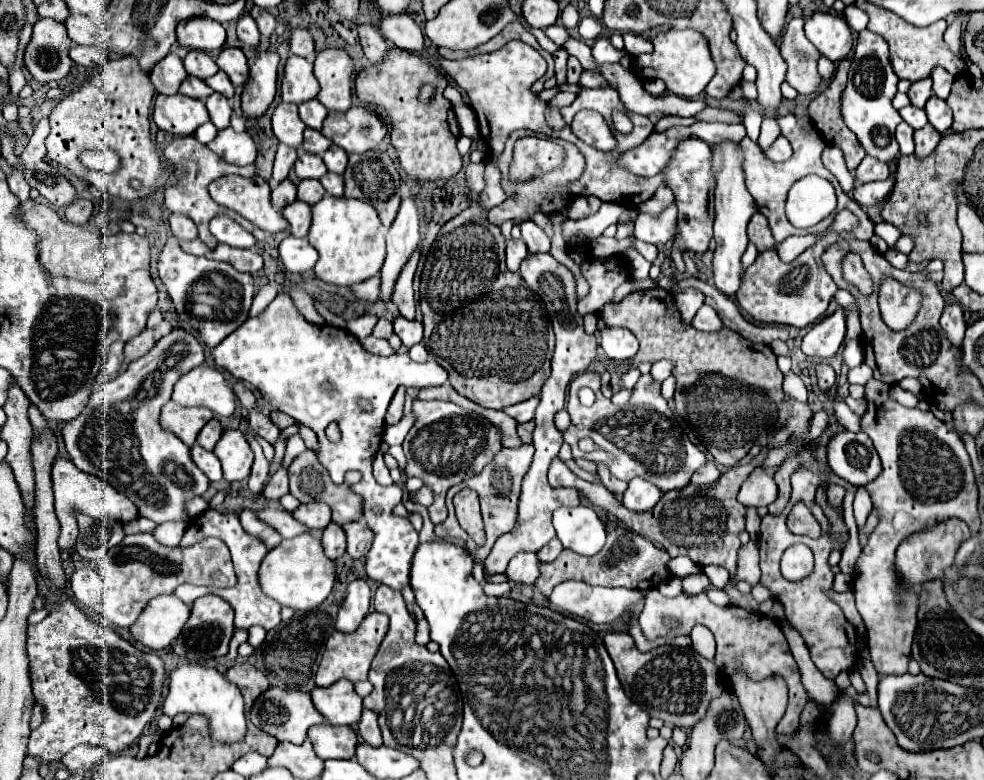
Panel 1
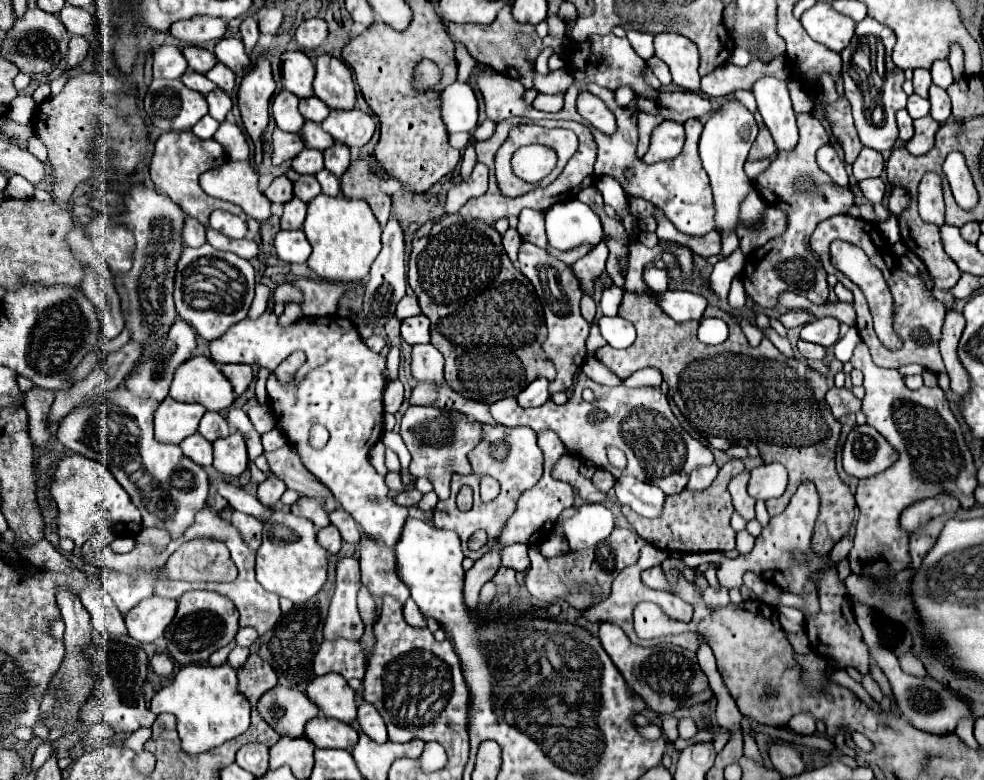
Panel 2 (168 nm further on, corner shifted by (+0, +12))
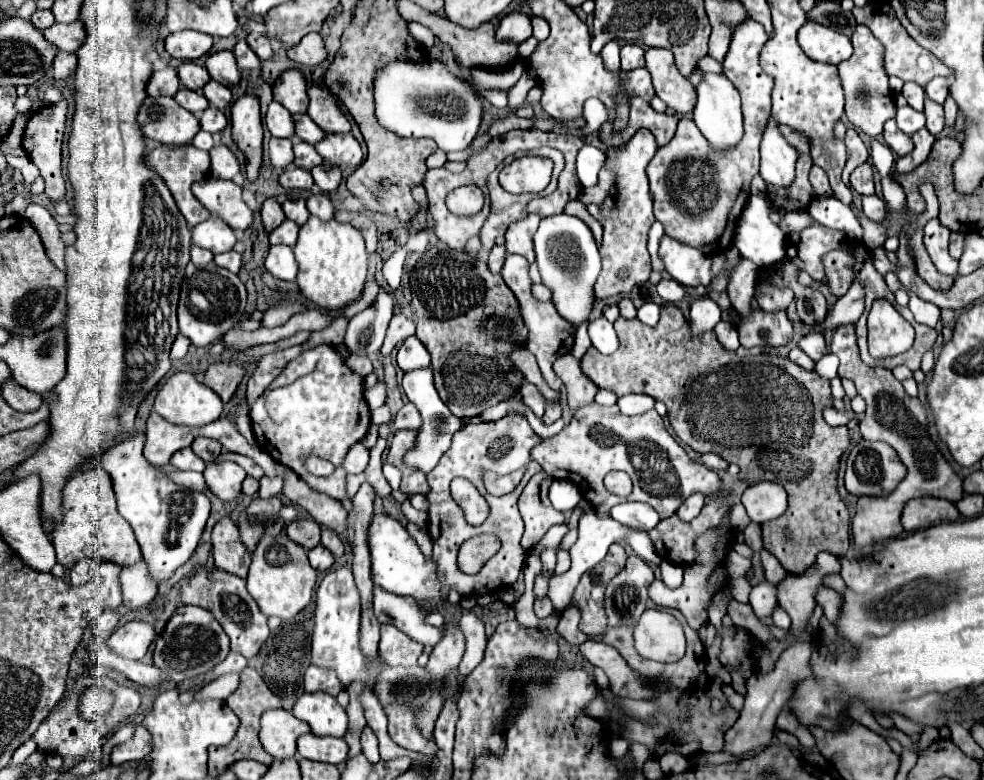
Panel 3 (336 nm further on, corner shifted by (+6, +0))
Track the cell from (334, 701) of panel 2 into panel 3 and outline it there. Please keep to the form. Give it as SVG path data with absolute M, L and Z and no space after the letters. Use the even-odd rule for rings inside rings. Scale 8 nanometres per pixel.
M316 691L304 693L294 705L294 715L306 721L314 735L344 737L348 729L348 715L336 697Z

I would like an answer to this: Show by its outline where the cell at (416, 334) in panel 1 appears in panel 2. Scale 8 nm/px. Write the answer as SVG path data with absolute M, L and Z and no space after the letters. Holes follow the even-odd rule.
M426 315L410 317L402 321L402 339L408 345L418 345L418 343L430 343L430 321Z

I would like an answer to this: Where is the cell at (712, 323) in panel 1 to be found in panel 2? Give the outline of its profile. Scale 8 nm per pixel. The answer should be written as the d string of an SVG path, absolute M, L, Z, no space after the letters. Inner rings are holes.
M668 289L662 293L654 293L654 297L660 309L664 309L664 313L668 313L676 321L702 319L702 313L706 309L706 299L690 291Z

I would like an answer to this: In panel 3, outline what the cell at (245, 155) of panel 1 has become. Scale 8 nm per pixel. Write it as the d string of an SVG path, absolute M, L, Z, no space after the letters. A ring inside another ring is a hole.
M218 145L210 149L210 157L212 157L212 169L210 169L212 177L232 179L240 171L240 163L236 155L226 145Z

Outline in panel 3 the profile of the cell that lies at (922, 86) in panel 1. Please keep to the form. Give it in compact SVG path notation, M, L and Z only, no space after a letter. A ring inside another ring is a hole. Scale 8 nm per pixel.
M904 83L904 89L902 89L902 95L904 99L908 101L908 105L916 111L922 111L922 103L924 103L924 87L916 85L916 83Z

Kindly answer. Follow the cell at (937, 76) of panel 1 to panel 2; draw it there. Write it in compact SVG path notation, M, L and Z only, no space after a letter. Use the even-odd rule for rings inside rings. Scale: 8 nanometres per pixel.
M936 61L932 65L930 73L932 73L934 85L938 85L942 89L948 89L948 85L952 85L952 69L950 69L948 61Z

